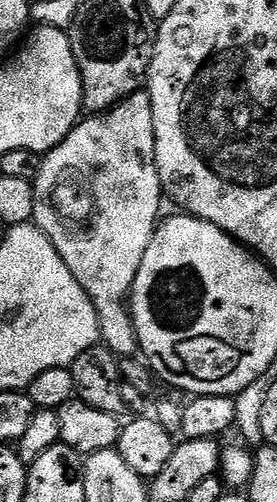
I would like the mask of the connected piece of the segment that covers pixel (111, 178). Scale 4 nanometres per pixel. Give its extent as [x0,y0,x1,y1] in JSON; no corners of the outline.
[34,90,162,358]

